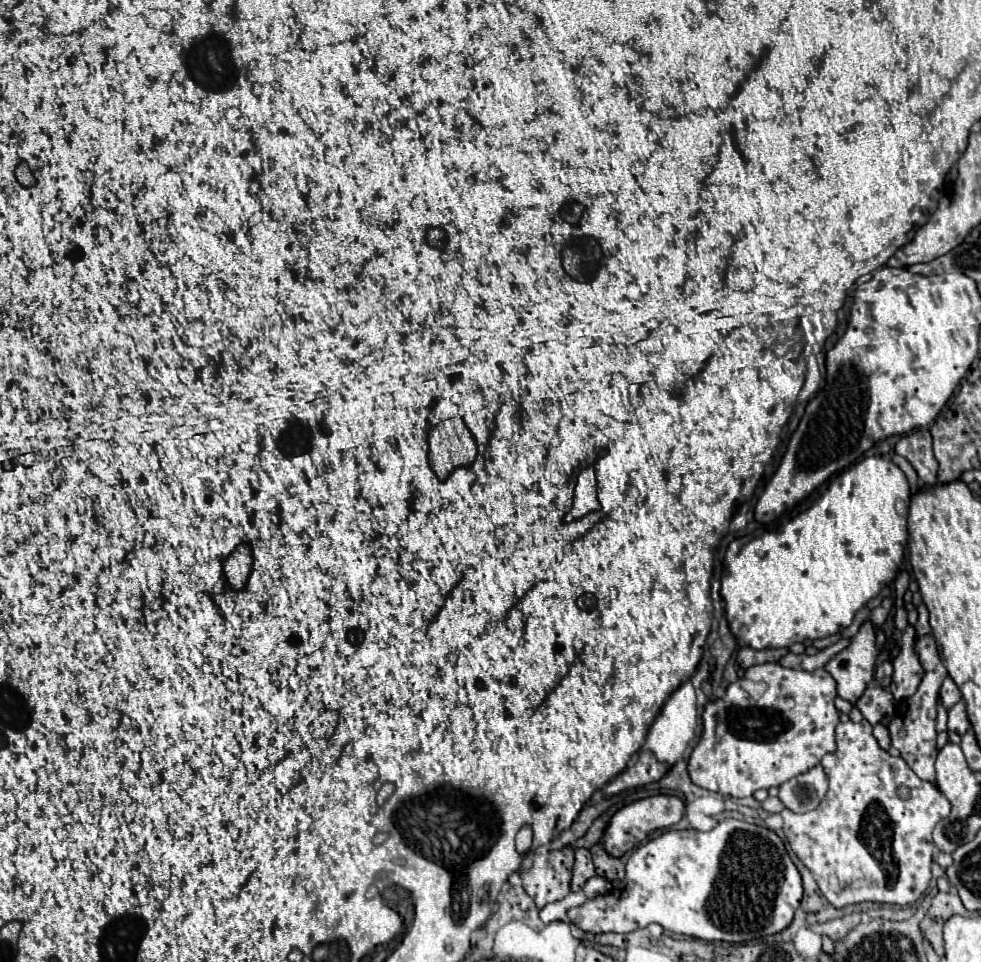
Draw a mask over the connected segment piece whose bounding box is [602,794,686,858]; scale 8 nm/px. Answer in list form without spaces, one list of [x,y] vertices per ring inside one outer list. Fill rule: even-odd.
[[[658,794],[658,796],[650,796],[650,798],[642,798],[636,802],[626,804],[624,808],[620,808],[608,822],[606,830],[604,830],[604,838],[602,838],[602,848],[614,856],[620,858],[624,856],[628,850],[636,848],[640,842],[644,842],[648,838],[648,834],[652,834],[654,830],[660,828],[671,827],[672,824],[680,822],[680,818],[684,816],[686,804],[684,800],[680,800],[678,796],[668,796],[668,794]]]

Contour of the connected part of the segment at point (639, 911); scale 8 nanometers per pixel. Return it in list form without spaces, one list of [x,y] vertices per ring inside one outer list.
[[[722,820],[714,830],[668,830],[658,838],[638,846],[626,864],[626,878],[608,894],[588,900],[580,908],[572,908],[568,918],[584,932],[632,932],[656,922],[664,930],[700,938],[706,942],[732,942],[746,944],[756,938],[772,936],[788,928],[794,912],[804,896],[802,876],[788,856],[782,838],[762,826],[742,820]]]

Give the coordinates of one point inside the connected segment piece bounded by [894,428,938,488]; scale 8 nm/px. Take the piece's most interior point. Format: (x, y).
(916, 447)

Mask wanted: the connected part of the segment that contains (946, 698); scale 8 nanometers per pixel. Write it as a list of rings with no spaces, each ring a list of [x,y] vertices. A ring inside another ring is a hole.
[[[944,678],[944,684],[942,684],[942,688],[940,688],[940,702],[942,702],[942,706],[948,710],[948,708],[952,708],[956,702],[960,702],[962,700],[962,696],[960,696],[960,690],[958,690],[958,686],[954,684],[954,680],[952,678]]]

